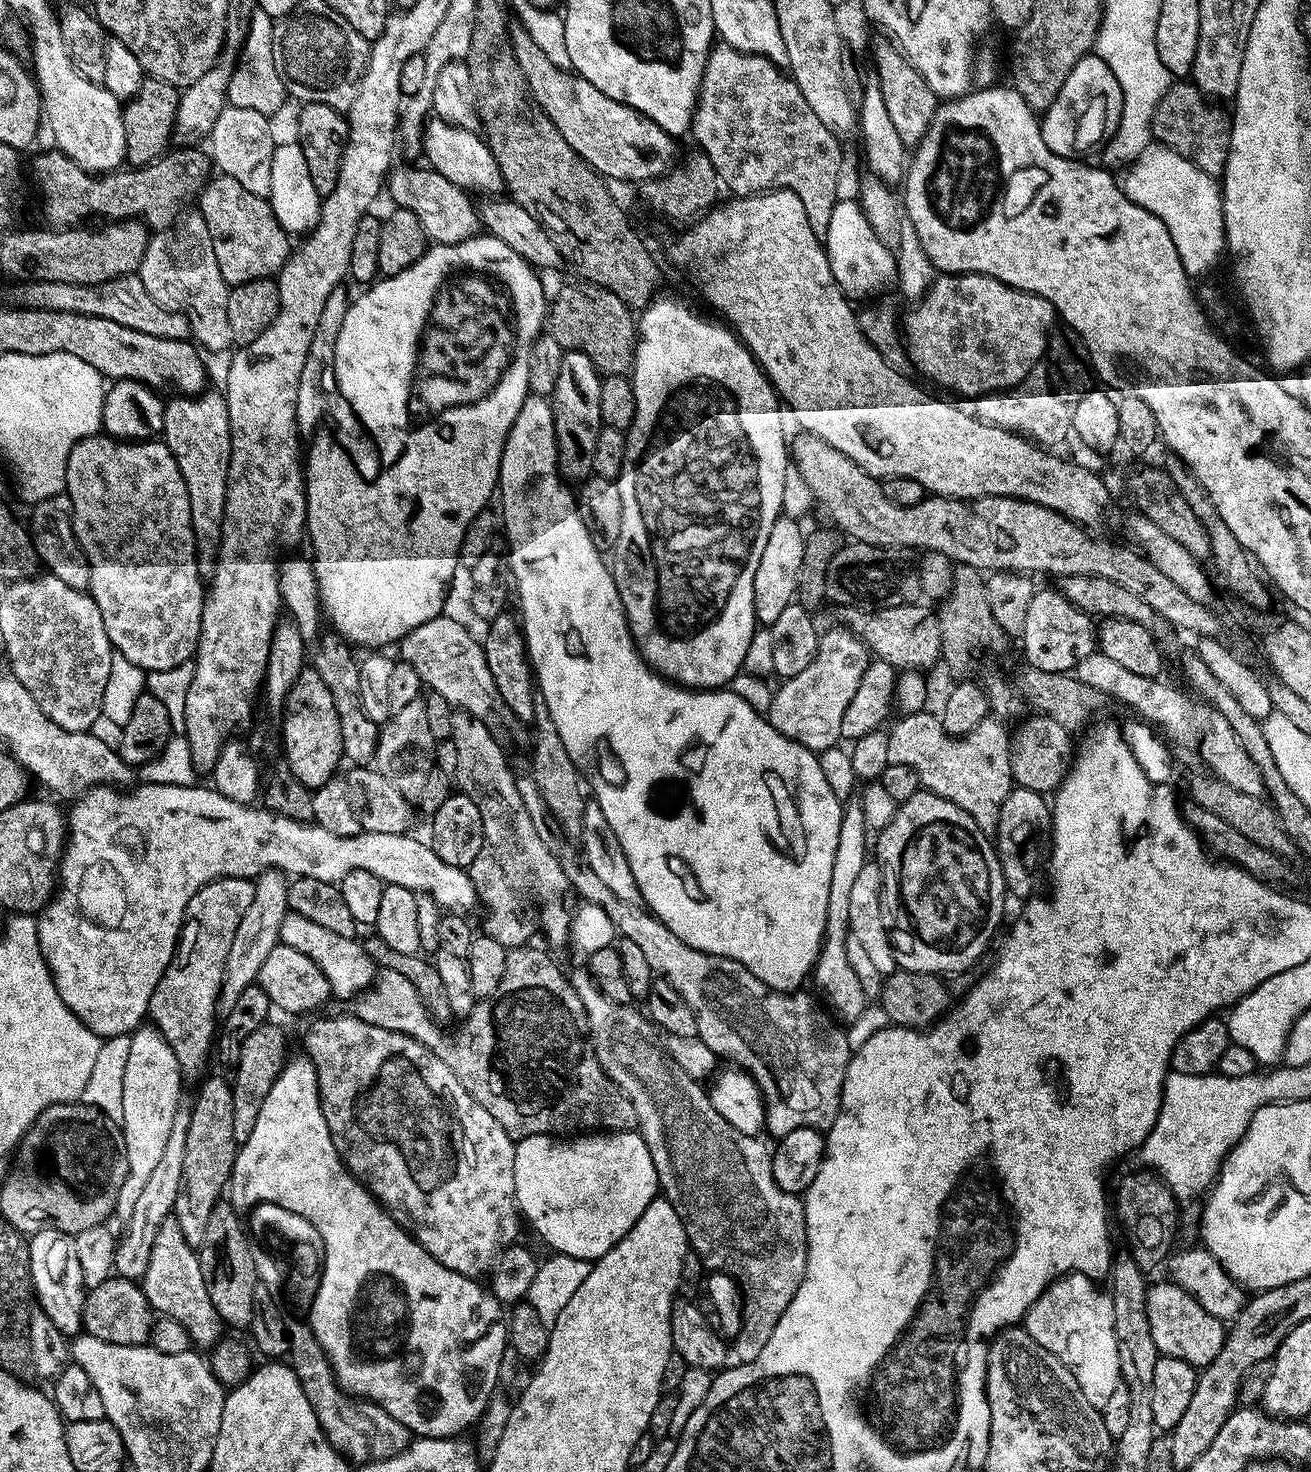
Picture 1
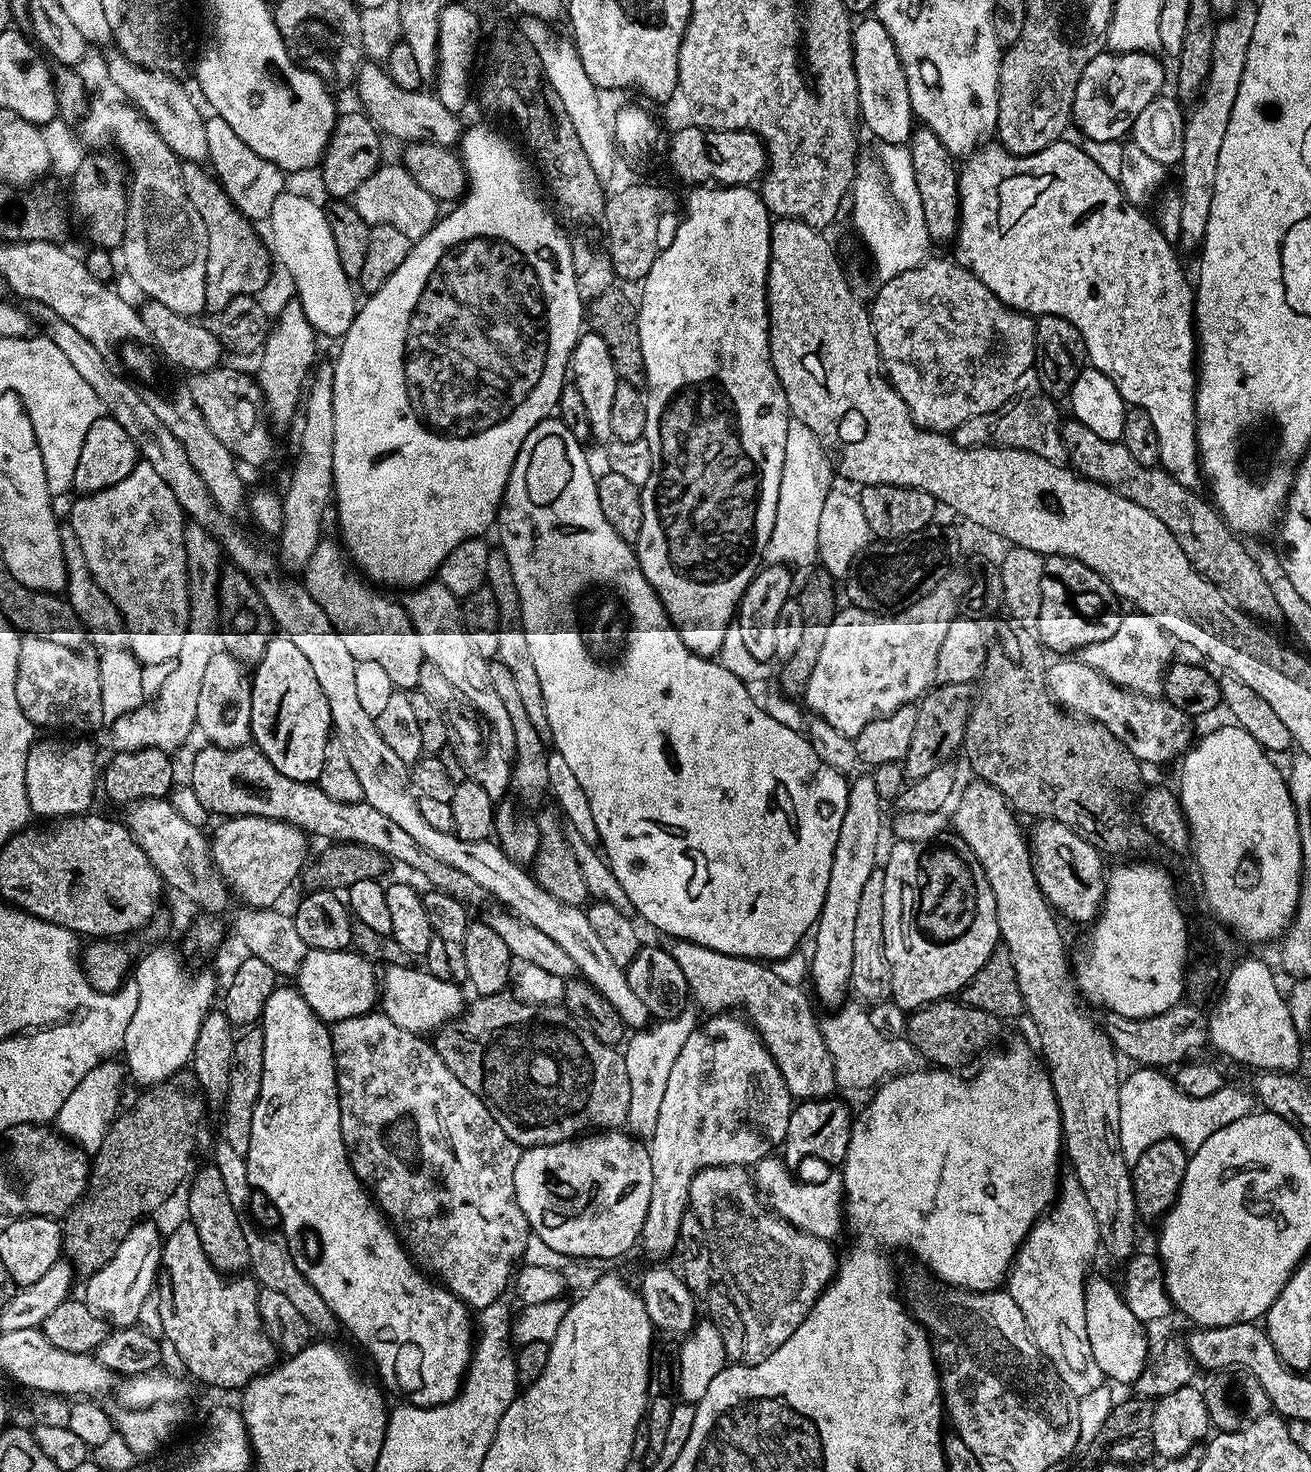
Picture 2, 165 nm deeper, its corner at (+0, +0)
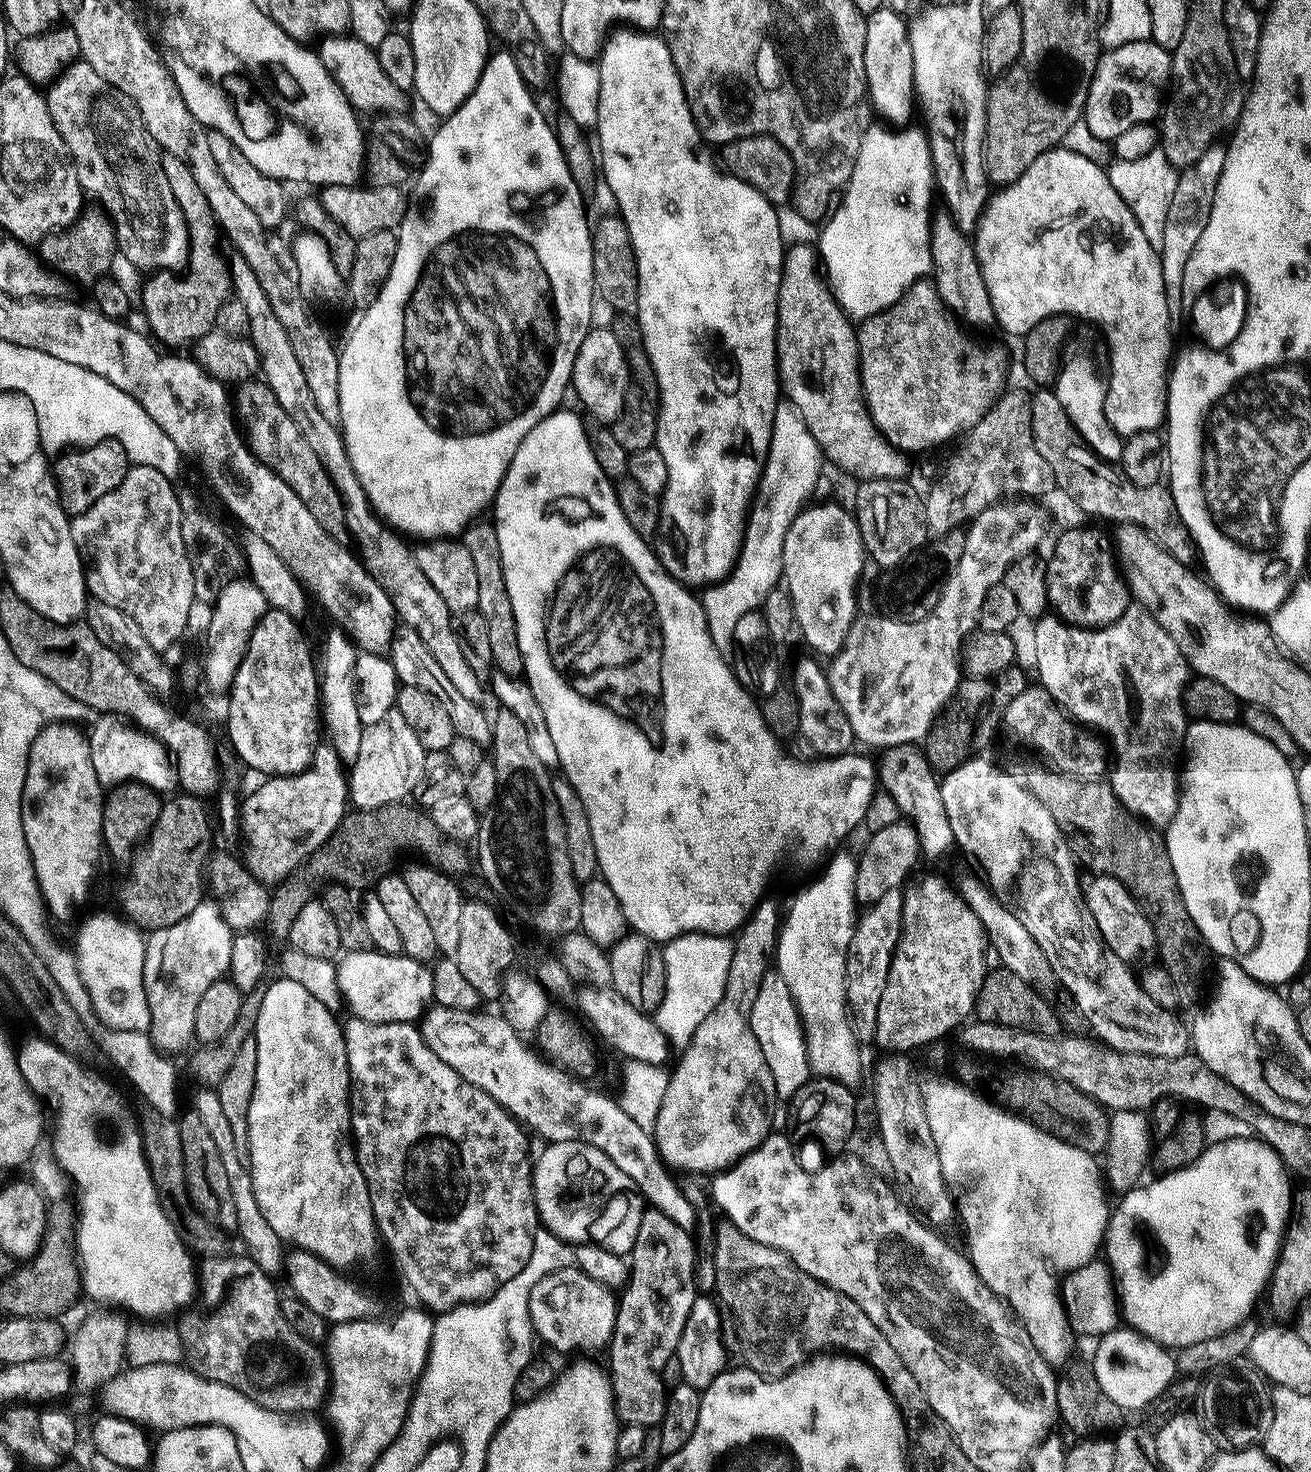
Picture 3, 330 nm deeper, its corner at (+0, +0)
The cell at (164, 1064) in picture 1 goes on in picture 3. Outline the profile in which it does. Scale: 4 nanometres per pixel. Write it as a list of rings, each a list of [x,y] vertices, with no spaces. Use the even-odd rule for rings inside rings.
[[[201,902],[186,914],[180,922],[170,926],[153,928],[147,933],[144,945],[144,993],[150,1006],[151,1041],[165,1053],[173,1054],[188,1043],[193,1043],[196,1027],[194,1014],[198,1010],[198,1001],[207,987],[221,979],[230,969],[230,946],[234,935],[233,928],[228,925],[224,913],[220,911],[219,903]]]

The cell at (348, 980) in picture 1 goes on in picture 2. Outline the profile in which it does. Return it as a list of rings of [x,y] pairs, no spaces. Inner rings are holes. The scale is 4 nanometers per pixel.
[[[389,965],[380,978],[380,1010],[402,1030],[428,1034],[428,1024],[441,1029],[451,1019],[456,1019],[466,1008],[466,999],[461,988],[451,979],[440,979],[427,969],[416,966]]]

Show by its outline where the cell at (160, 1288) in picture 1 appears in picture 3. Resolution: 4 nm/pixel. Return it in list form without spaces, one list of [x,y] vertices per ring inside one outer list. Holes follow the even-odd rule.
[[[230,1254],[222,1259],[214,1258],[213,1260],[204,1260],[198,1268],[198,1286],[200,1293],[198,1296],[198,1304],[200,1300],[200,1309],[197,1310],[196,1316],[188,1316],[184,1320],[184,1325],[179,1325],[179,1333],[183,1337],[183,1359],[186,1361],[187,1367],[196,1375],[202,1377],[203,1380],[213,1380],[219,1384],[230,1386],[234,1390],[238,1390],[242,1394],[246,1394],[246,1398],[250,1398],[254,1402],[258,1402],[258,1406],[262,1406],[266,1410],[274,1410],[275,1412],[286,1412],[289,1414],[312,1414],[315,1408],[323,1409],[330,1395],[330,1373],[328,1371],[328,1361],[326,1352],[319,1344],[312,1344],[306,1338],[302,1338],[302,1334],[298,1334],[298,1330],[294,1330],[294,1326],[290,1326],[290,1322],[286,1322],[286,1314],[282,1314],[281,1293],[276,1293],[276,1288],[272,1285],[273,1277],[269,1273],[263,1272],[257,1264],[252,1260],[251,1255],[235,1256]]]

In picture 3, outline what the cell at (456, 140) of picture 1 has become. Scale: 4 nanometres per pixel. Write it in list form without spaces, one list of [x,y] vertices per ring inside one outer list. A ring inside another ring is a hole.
[[[329,34],[319,41],[318,55],[322,66],[332,76],[340,88],[340,94],[352,105],[357,113],[375,114],[399,109],[405,93],[378,66],[378,58],[373,49],[367,48],[355,34]]]

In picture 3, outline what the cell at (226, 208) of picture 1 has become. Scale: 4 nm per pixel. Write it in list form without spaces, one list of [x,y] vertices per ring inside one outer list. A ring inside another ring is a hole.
[[[161,151],[160,162],[162,164],[162,174],[166,174],[166,182],[170,182],[170,194],[174,194],[174,202],[178,204],[184,222],[188,227],[188,259],[186,261],[186,269],[188,273],[185,276],[179,276],[180,272],[176,270],[156,270],[151,273],[152,276],[144,284],[144,289],[140,292],[140,300],[138,296],[138,304],[144,307],[144,316],[148,319],[147,331],[153,337],[157,336],[164,344],[176,348],[179,344],[184,344],[187,340],[190,342],[200,341],[210,331],[216,328],[216,319],[218,318],[218,310],[222,310],[222,306],[233,295],[232,276],[228,273],[228,260],[220,257],[220,248],[216,245],[216,232],[218,234],[218,226],[216,218],[208,206],[206,194],[202,194],[202,190],[198,190],[198,182],[194,182],[194,174],[190,174],[190,170],[186,166],[186,162],[182,162],[182,158],[174,158],[174,154]]]

